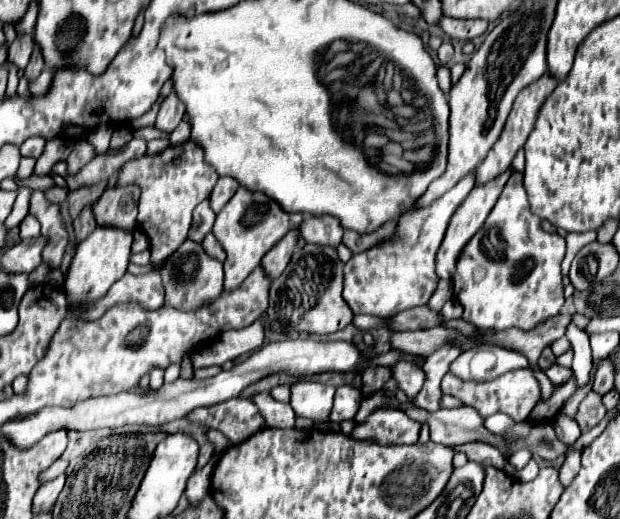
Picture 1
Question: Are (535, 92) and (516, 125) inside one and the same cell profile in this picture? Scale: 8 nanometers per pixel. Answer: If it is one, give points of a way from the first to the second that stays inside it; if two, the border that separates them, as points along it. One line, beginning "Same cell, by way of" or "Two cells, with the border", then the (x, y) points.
Same cell, by way of (520, 109)

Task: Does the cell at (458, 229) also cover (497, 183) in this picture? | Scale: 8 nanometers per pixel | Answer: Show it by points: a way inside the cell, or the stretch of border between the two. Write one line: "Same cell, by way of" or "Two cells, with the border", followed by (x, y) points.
Same cell, by way of (461, 223), (485, 206)

